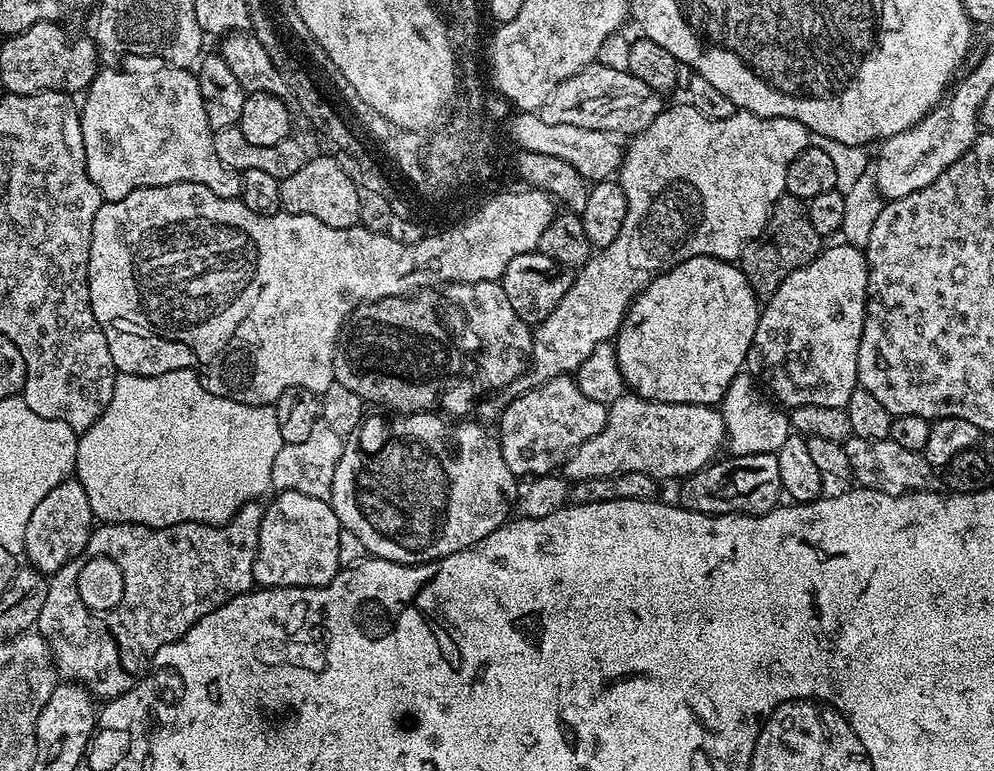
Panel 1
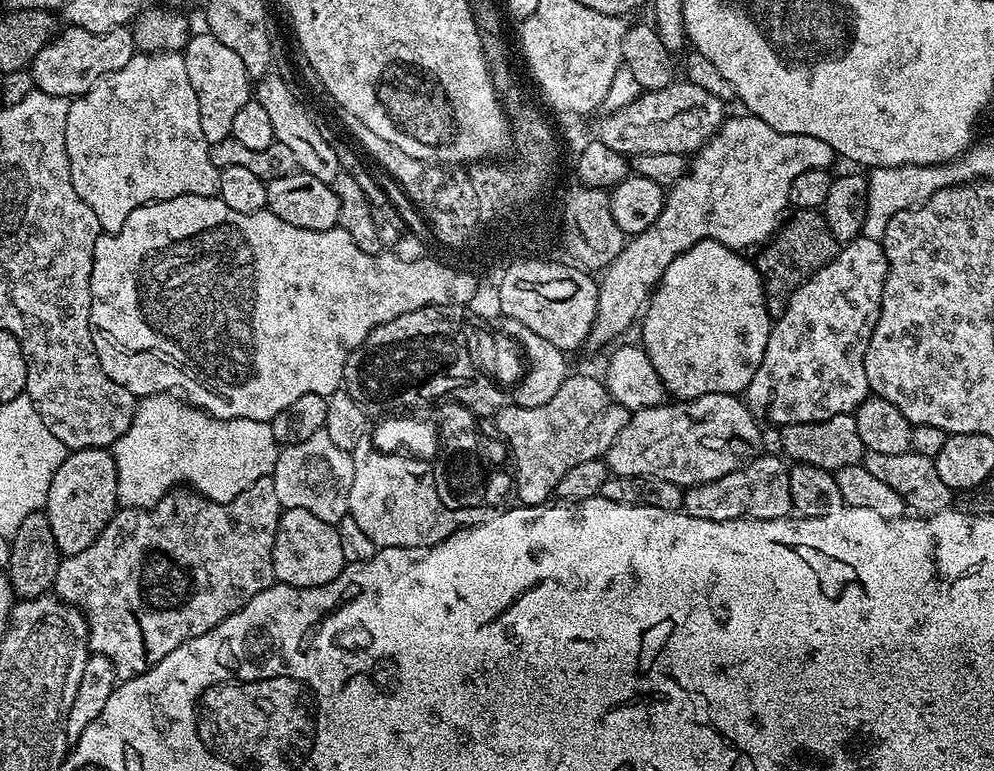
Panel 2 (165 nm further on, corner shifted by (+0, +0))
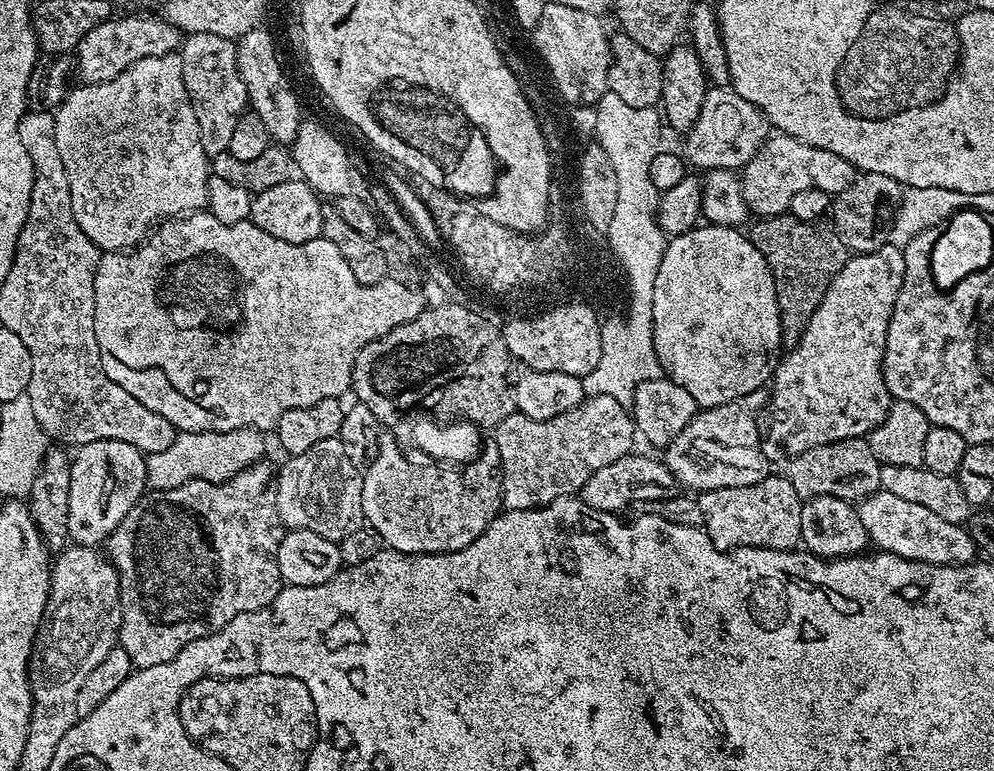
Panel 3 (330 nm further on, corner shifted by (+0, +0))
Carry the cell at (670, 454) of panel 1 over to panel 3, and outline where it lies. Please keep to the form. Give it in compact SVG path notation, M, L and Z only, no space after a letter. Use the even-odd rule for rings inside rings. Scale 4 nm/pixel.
M725 402L722 406L697 411L696 417L681 430L663 449L662 459L681 485L696 488L697 493L729 488L730 486L750 486L770 475L770 461L760 445L761 429L758 420L739 403Z

